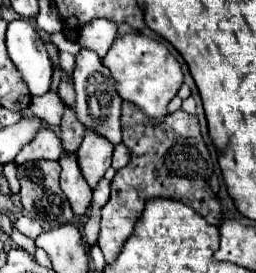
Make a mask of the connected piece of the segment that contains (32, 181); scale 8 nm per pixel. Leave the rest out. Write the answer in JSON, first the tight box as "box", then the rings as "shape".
{"box":[17,159,73,227],"shape":[[[41,159],[17,165],[23,209],[53,227],[65,225],[73,219],[69,201],[59,187],[59,173],[61,167],[57,161]]]}

